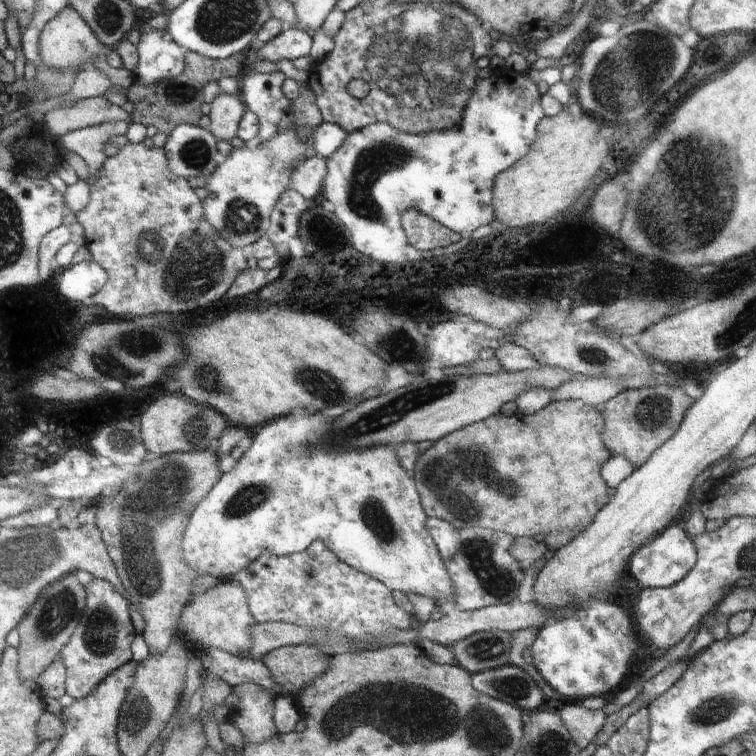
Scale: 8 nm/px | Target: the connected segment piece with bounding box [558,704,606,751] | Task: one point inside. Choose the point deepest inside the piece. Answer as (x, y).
(583, 724)

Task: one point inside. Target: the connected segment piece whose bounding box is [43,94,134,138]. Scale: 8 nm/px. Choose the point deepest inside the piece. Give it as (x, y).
(91, 111)

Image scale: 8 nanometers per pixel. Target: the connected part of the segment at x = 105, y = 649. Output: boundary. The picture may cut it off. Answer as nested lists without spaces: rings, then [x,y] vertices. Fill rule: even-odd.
[[[93,578],[86,586],[85,608],[82,618],[60,653],[66,668],[66,694],[75,700],[87,697],[108,676],[133,660],[131,650],[138,632],[130,615],[131,605],[120,591],[107,580]]]

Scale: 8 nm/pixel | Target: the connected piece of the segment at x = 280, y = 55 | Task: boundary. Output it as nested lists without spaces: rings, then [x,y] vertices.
[[[286,28],[278,36],[275,36],[265,45],[257,47],[257,55],[261,60],[270,62],[282,62],[302,58],[310,54],[312,37],[304,29]]]

